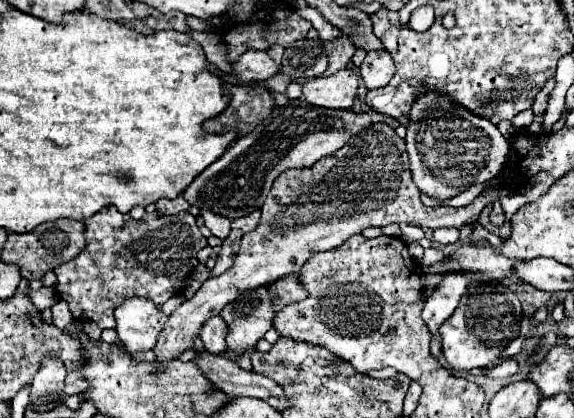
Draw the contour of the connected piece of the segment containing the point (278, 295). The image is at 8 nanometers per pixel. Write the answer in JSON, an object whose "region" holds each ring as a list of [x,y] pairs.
{"region":[[[294,272],[294,276],[284,276],[270,282],[266,290],[272,296],[274,312],[280,312],[286,304],[294,304],[306,298],[306,288],[302,288],[302,282],[298,280],[298,272]]]}

